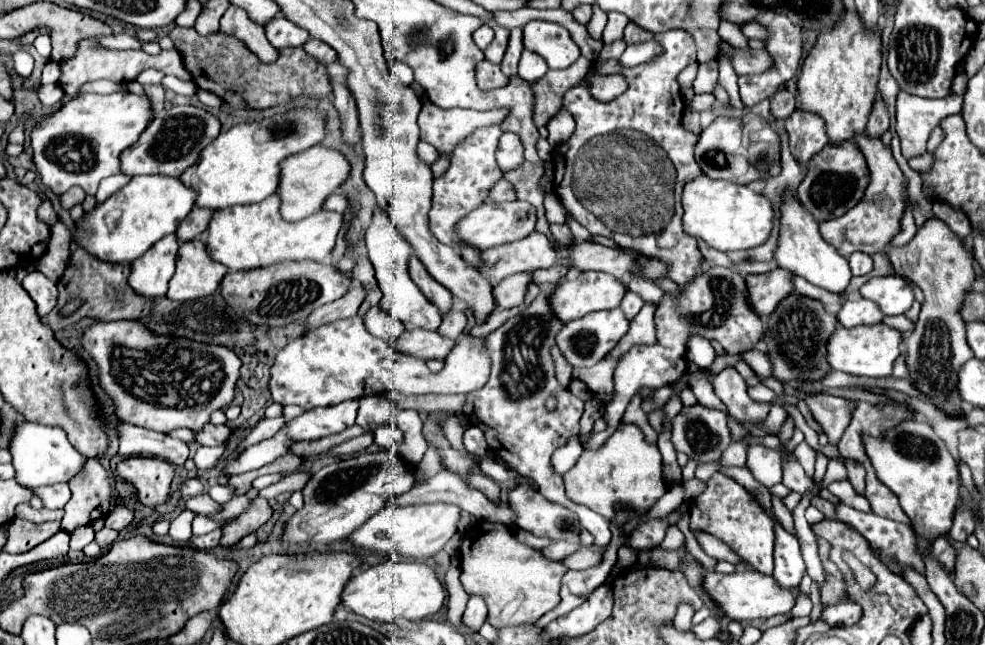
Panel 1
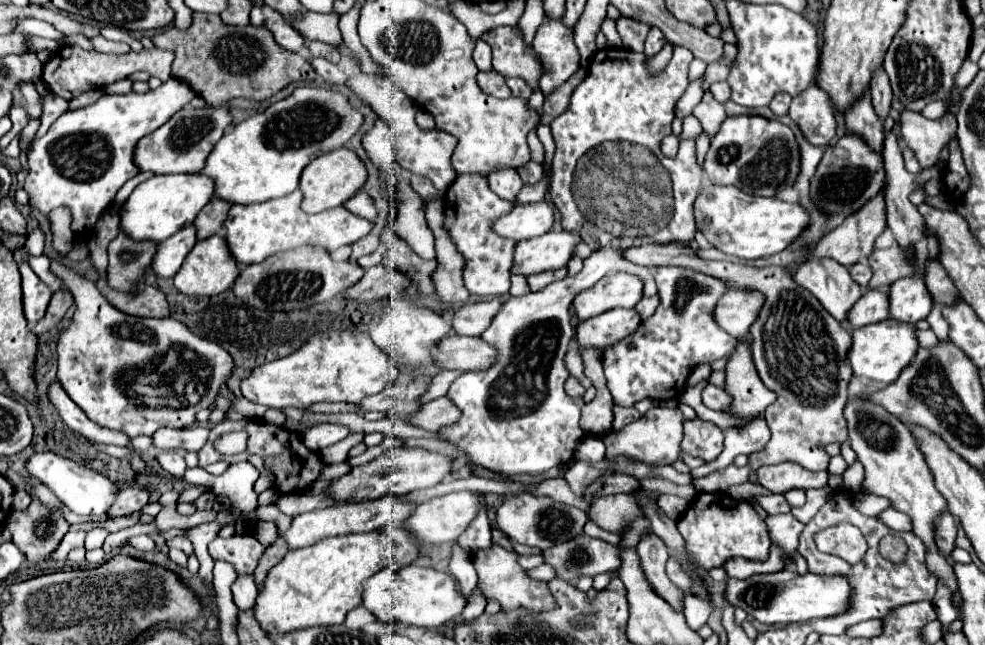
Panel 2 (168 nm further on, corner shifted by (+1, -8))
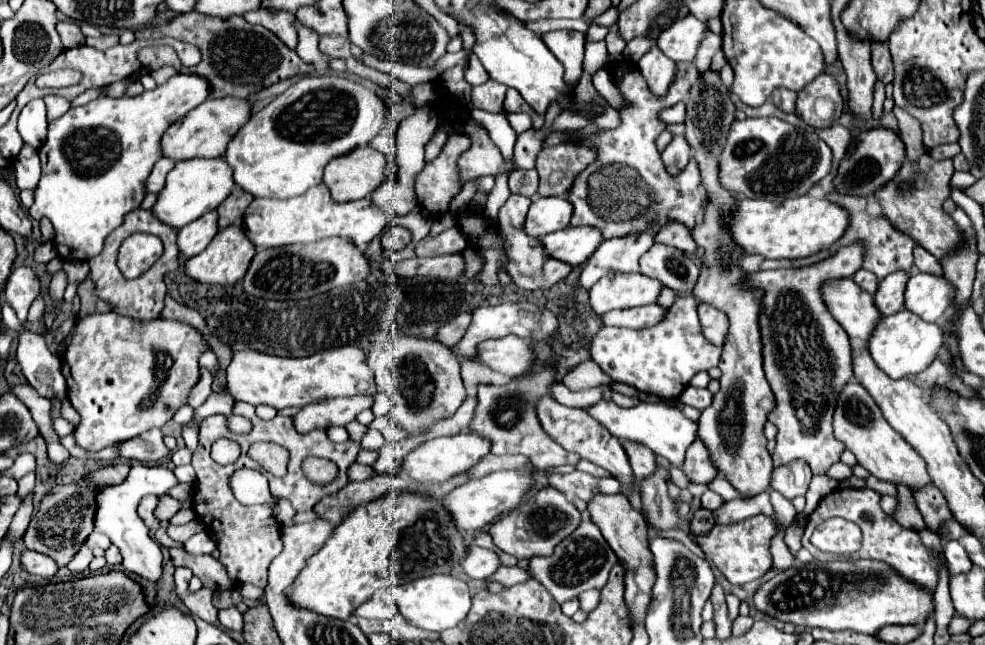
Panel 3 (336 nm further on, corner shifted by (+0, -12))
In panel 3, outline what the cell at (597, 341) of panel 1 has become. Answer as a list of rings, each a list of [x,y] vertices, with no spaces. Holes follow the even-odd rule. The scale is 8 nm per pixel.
[[[643,305],[643,307],[631,307],[623,311],[609,311],[603,315],[605,325],[617,325],[617,327],[629,327],[629,329],[643,329],[653,327],[665,317],[667,309],[661,305]]]

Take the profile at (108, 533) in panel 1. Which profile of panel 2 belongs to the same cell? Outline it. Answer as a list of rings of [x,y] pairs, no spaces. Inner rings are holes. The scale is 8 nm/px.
[[[138,523],[138,525],[134,525],[134,527],[128,527],[128,529],[122,529],[122,531],[116,531],[116,533],[110,533],[110,535],[106,537],[102,549],[104,549],[106,555],[114,555],[114,553],[118,553],[118,551],[128,543],[130,537],[140,535],[140,533],[142,533],[142,523]]]

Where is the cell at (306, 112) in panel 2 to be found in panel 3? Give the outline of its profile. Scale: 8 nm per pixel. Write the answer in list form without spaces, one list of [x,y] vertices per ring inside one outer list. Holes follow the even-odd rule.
[[[305,75],[297,83],[293,83],[283,95],[275,97],[265,109],[251,115],[251,119],[231,139],[223,159],[233,167],[235,183],[245,191],[253,193],[255,197],[289,199],[303,195],[313,185],[319,185],[323,169],[331,159],[345,155],[357,147],[369,145],[369,141],[379,133],[387,119],[389,107],[383,103],[381,97],[377,97],[361,83],[337,75]]]

